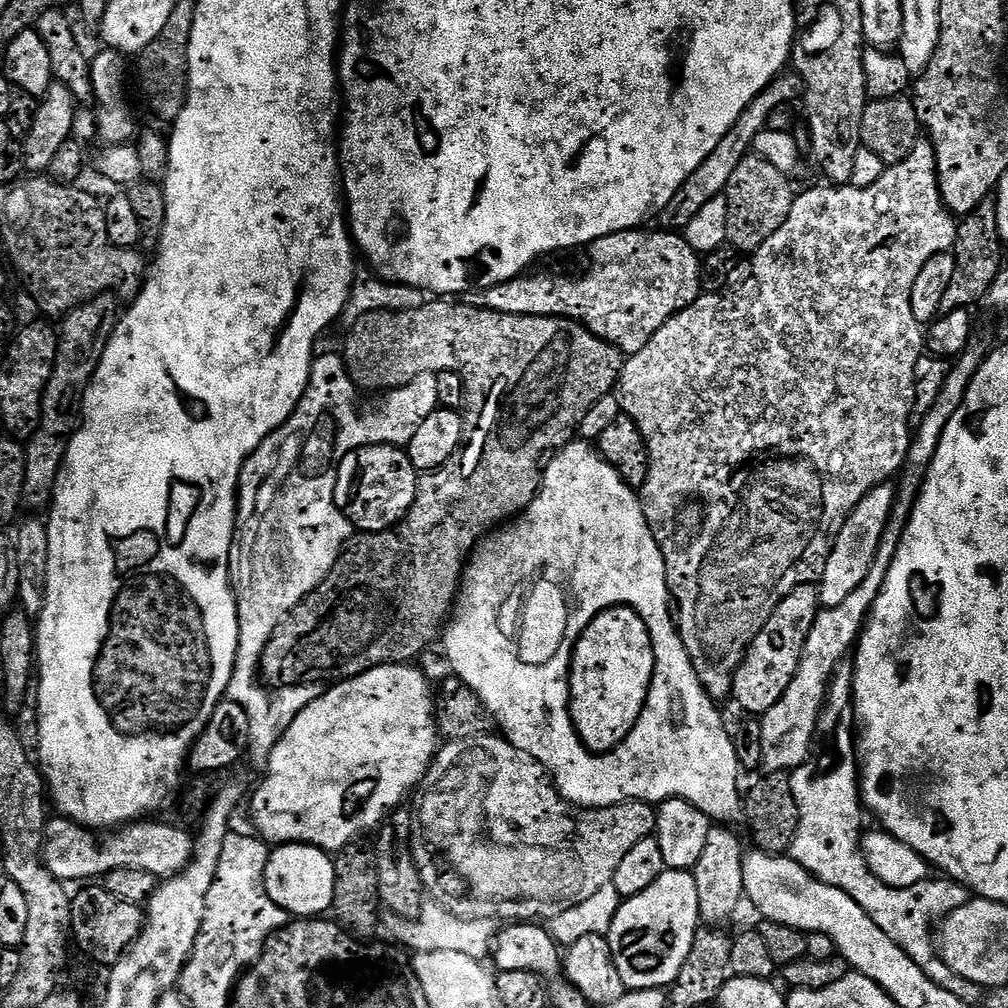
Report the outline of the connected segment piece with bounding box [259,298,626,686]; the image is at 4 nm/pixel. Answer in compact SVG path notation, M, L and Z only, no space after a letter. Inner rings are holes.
M432 298L421 305L420 308L402 309L392 311L390 309L374 310L372 313L363 314L358 318L352 328L347 329L344 340L342 355L344 367L348 370L348 376L357 389L384 388L391 390L401 388L403 384L412 381L414 370L441 370L454 371L461 376L464 383L464 405L462 415L464 418L464 443L441 468L429 472L416 485L416 497L410 506L410 510L403 520L394 528L388 528L385 532L362 532L357 531L344 545L339 558L334 562L328 577L320 585L304 598L274 630L272 637L266 642L264 653L261 654L259 675L269 685L280 686L287 682L289 685L318 684L321 682L339 682L349 680L355 676L361 676L363 672L374 670L383 664L407 664L415 661L424 652L437 643L446 621L454 607L456 593L460 587L460 578L464 575L464 566L468 563L472 549L488 535L489 532L501 527L505 522L511 521L520 515L530 502L538 494L540 483L544 480L544 472L550 466L550 462L561 452L567 444L577 439L582 418L598 402L598 398L609 395L617 387L620 372L624 369L625 355L615 348L610 342L598 338L585 324L579 324L576 320L567 320L561 316L515 316L514 314L502 314L485 308L475 308L463 302L457 302L452 298Z

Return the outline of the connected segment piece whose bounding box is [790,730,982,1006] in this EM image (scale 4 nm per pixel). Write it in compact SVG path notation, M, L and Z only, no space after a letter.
M844 731L835 733L836 761L829 772L815 776L808 766L801 766L791 773L793 798L797 803L800 821L790 855L823 884L850 894L850 898L854 898L854 902L858 902L858 906L862 906L862 910L866 910L866 914L874 918L882 934L886 934L899 948L906 950L906 954L914 958L914 962L934 983L950 990L950 994L962 998L970 1006L975 1005L975 1000L977 999L977 1003L982 996L980 985L962 979L954 974L954 970L950 970L950 966L944 964L934 951L933 936L934 925L954 910L966 906L970 893L964 885L947 878L929 878L905 889L892 889L879 881L867 868L861 848L860 827L864 824L866 812L861 807L858 752L854 747L853 733L851 736Z

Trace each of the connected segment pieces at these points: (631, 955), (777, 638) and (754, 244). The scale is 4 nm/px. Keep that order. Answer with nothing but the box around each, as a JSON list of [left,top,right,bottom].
[[606,870,702,992],[731,584,821,718],[723,154,794,254]]

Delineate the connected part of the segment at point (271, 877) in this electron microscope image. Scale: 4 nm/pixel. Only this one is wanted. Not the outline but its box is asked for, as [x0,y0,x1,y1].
[264,844,335,917]

